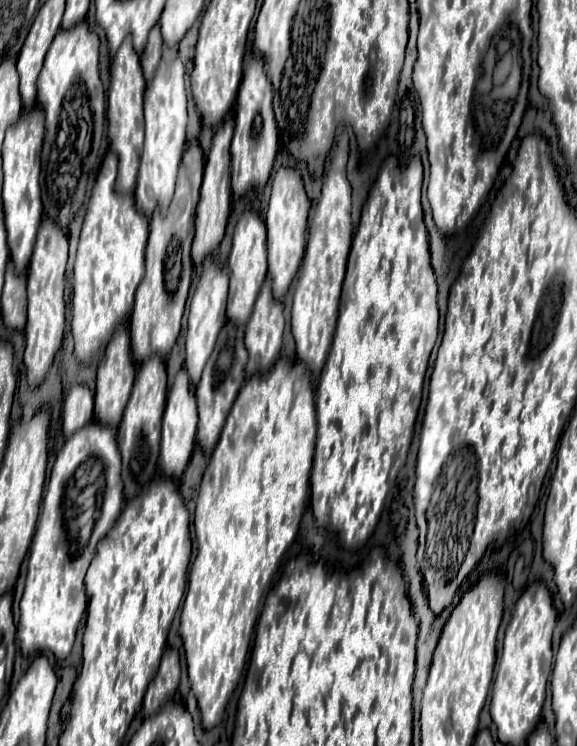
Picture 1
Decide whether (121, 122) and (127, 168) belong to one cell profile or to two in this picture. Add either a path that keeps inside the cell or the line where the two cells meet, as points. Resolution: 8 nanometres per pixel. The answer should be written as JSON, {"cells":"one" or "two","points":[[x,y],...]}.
{"cells":"one","points":[[121,145]]}

